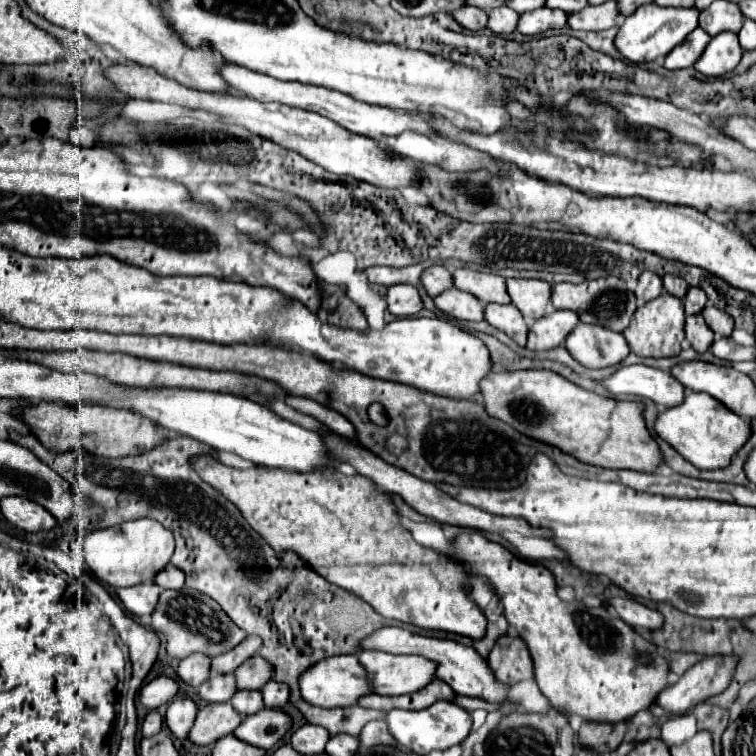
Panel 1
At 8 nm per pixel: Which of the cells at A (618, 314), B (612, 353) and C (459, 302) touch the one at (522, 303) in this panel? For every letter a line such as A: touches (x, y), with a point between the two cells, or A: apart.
A: touches (550, 296)
B: apart
C: apart

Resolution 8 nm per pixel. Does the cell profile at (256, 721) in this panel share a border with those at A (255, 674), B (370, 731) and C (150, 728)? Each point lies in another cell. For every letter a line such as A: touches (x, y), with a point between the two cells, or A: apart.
A: apart
B: apart
C: apart

